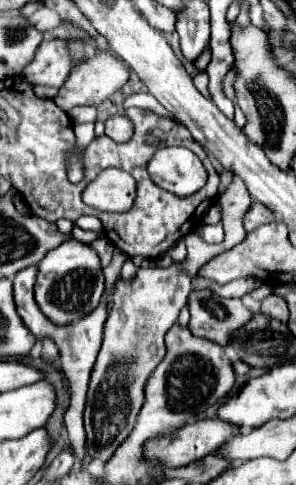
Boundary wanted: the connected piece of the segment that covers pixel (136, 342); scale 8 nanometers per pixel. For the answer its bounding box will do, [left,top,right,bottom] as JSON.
[85,180,251,462]

